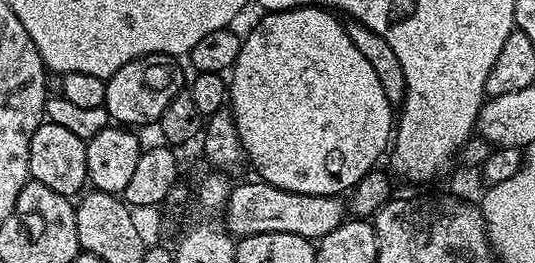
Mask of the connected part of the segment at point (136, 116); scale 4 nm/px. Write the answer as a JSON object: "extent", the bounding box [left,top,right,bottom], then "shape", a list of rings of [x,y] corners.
{"extent":[104,54,186,128],"shape":[[[147,54],[144,58],[130,60],[130,64],[122,64],[118,72],[114,72],[106,80],[106,100],[104,106],[108,110],[108,117],[113,123],[125,128],[140,128],[136,126],[148,126],[159,123],[162,112],[166,112],[166,104],[174,100],[185,89],[186,74],[180,71],[180,66],[175,57],[166,54]]]}

